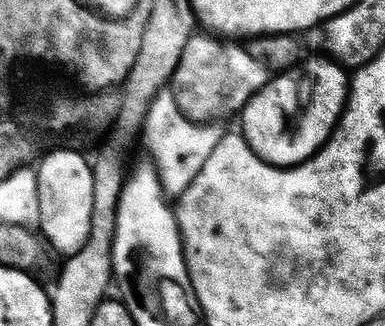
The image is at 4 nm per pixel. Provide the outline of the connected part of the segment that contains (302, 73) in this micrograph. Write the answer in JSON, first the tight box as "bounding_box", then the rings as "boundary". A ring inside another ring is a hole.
{"bounding_box":[242,59,350,168],"boundary":[[[305,59],[299,68],[279,73],[247,104],[242,135],[260,160],[276,168],[295,168],[311,160],[336,131],[348,107],[350,76],[335,60]]]}

